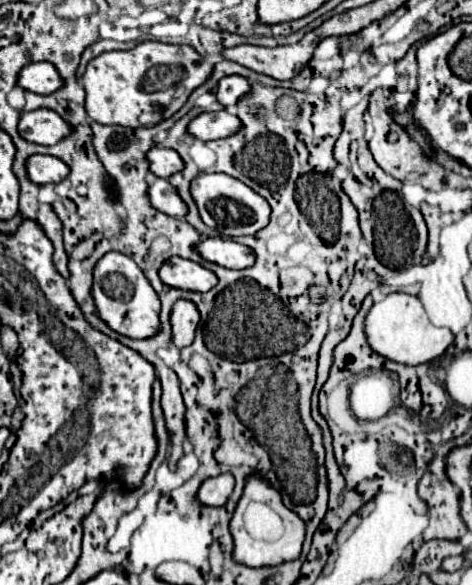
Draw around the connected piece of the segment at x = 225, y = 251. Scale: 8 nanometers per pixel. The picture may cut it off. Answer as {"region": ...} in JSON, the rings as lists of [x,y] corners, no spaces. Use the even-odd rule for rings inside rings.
{"region":[[[206,238],[196,248],[204,260],[216,262],[224,268],[242,270],[254,264],[254,252],[248,246],[238,244],[236,240],[222,240],[222,238]]]}

